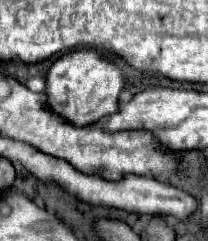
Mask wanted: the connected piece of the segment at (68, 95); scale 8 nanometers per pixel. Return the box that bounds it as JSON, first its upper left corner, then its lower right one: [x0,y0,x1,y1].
[47,48,127,124]

